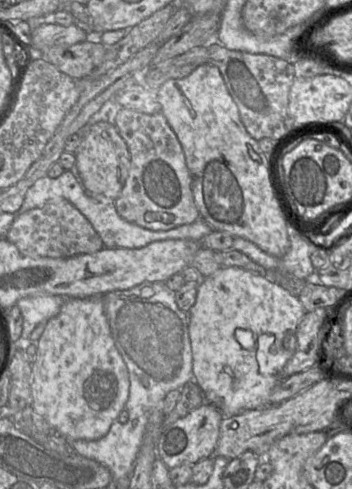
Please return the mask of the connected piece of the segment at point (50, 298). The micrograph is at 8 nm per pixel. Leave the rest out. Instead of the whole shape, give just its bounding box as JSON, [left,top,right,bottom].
[16,295,65,342]

